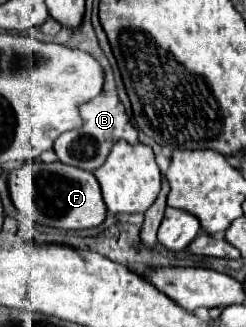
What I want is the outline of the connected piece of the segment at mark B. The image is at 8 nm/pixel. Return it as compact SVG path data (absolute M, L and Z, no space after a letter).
M101 93L101 95L93 97L91 101L79 105L79 115L83 119L81 129L73 129L73 131L63 133L59 139L55 139L55 145L53 145L53 151L57 153L59 161L65 165L85 169L85 171L95 171L105 163L111 147L119 139L125 139L129 143L137 143L137 129L133 127L123 103L115 95Z

